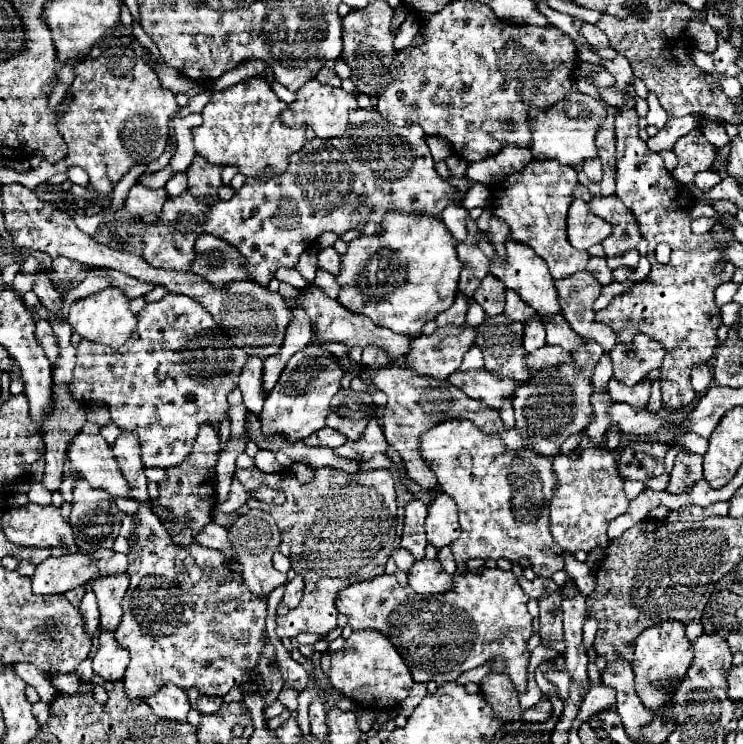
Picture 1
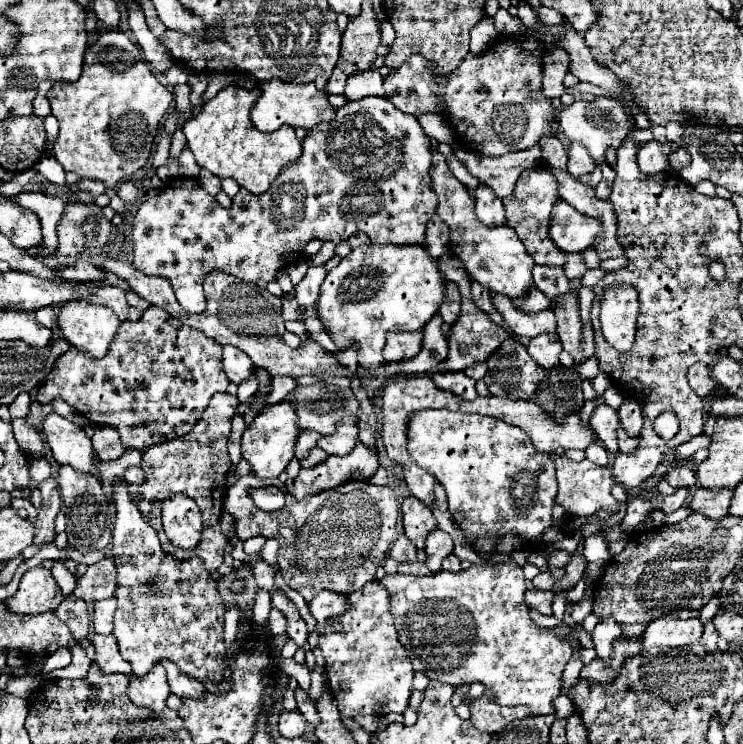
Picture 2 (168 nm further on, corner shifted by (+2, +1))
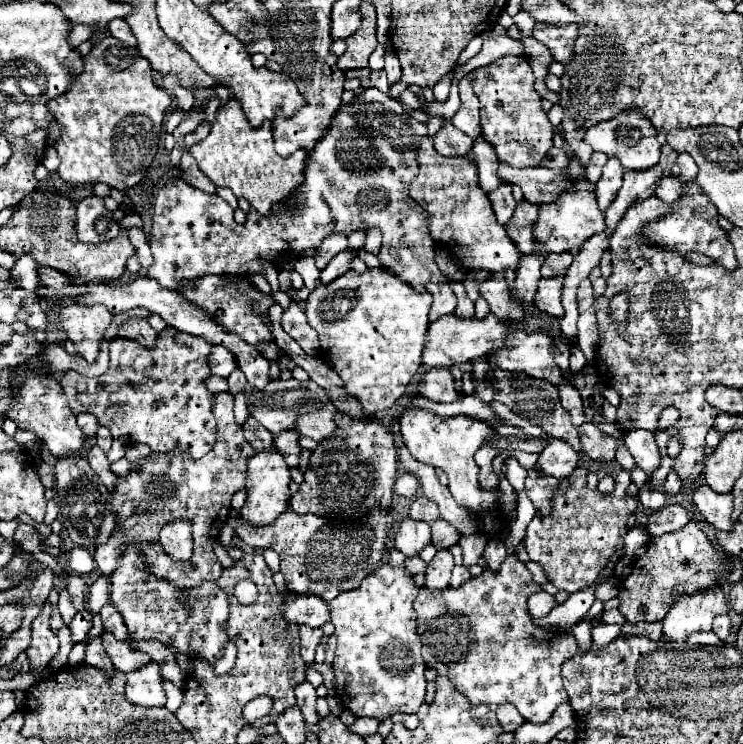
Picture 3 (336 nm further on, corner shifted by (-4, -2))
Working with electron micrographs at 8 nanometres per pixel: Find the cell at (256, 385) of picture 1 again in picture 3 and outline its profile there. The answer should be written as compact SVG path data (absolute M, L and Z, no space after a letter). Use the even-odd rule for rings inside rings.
M223 345L213 347L209 355L209 365L211 365L213 375L225 377L225 379L237 369L237 361L233 361L233 353L229 353L229 349L225 349Z

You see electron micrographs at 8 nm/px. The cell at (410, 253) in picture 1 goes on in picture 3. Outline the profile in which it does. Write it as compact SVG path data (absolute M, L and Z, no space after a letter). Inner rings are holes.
M369 267L365 273L349 269L329 285L317 283L315 291L309 295L309 305L305 309L309 325L319 333L323 359L339 373L345 381L347 395L357 397L363 403L367 415L377 415L391 409L395 401L405 395L407 383L415 377L421 365L421 351L425 343L425 333L429 327L429 307L433 297L427 291L417 291L409 283L401 281L397 275L381 267Z

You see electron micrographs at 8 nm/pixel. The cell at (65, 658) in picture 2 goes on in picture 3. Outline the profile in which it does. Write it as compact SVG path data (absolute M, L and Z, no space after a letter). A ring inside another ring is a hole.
M103 633L103 645L113 661L113 667L123 673L129 673L131 669L141 669L145 667L145 663L151 661L145 653L131 649L129 641L119 641L111 633Z

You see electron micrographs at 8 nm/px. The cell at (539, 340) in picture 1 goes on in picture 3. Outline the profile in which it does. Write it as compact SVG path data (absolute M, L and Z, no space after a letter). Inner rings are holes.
M561 381L561 385L557 385L559 389L559 397L561 397L561 405L573 415L573 425L581 425L585 421L583 417L583 401L581 395L575 387L571 387L569 381Z

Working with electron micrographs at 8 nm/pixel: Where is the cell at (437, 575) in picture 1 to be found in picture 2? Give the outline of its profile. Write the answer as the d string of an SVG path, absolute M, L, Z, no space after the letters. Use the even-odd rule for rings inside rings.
M420 561L401 563L399 564L399 568L397 568L397 572L399 572L399 574L413 574L420 576L427 576L427 574L429 574L425 562Z

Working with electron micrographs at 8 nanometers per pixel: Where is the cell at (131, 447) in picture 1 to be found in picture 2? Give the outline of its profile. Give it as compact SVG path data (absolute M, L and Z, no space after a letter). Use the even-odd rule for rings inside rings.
M119 480L115 484L115 506L117 506L117 520L113 530L113 552L115 552L115 566L117 566L117 610L115 610L115 638L119 644L121 656L133 666L135 676L147 674L161 658L175 662L181 672L201 682L221 682L223 668L225 668L225 640L223 640L223 616L225 606L217 592L215 578L207 574L203 562L199 558L191 560L177 560L171 554L165 554L157 532L143 522L137 506L127 498L127 482Z

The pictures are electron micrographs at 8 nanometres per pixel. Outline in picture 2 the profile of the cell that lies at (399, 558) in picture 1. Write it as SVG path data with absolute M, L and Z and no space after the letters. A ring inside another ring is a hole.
M401 534L401 536L395 540L395 544L391 546L391 550L389 550L391 558L395 558L399 564L401 564L401 562L415 562L415 560L417 560L415 552L417 552L415 544L413 544L405 534Z

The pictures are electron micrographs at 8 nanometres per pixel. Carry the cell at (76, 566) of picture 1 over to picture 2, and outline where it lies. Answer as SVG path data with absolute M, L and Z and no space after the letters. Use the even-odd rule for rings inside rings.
M37 566L23 574L19 590L11 598L3 600L3 604L13 614L41 614L55 610L61 600L61 592L57 592L57 582L51 570Z

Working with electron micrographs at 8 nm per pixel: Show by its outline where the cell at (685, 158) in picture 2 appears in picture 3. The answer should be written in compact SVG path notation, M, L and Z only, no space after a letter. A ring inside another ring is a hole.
M681 153L681 155L677 157L677 161L675 161L671 173L683 177L685 181L693 181L693 179L697 177L697 165L695 165L695 161L691 159L691 155Z

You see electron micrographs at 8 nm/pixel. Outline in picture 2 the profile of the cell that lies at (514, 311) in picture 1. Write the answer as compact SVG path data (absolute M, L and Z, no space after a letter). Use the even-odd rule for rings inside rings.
M529 288L523 296L515 298L513 304L523 310L523 312L543 312L547 308L551 308L551 300L539 290L539 288Z

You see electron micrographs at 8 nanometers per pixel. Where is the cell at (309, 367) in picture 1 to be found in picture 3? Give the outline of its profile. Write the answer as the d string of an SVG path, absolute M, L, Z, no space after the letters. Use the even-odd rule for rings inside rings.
M273 445L251 455L247 461L247 501L241 509L241 515L255 527L273 523L277 515L287 509L287 501L291 497L289 481L291 481L289 465L285 465L285 457L281 457L281 453L273 449Z

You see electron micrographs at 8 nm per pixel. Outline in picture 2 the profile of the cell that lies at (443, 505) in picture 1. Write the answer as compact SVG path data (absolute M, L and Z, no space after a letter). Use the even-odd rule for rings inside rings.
M433 530L429 536L427 536L427 568L437 574L441 572L441 562L443 558L447 558L451 552L453 552L453 542L451 542L451 536L443 530Z

